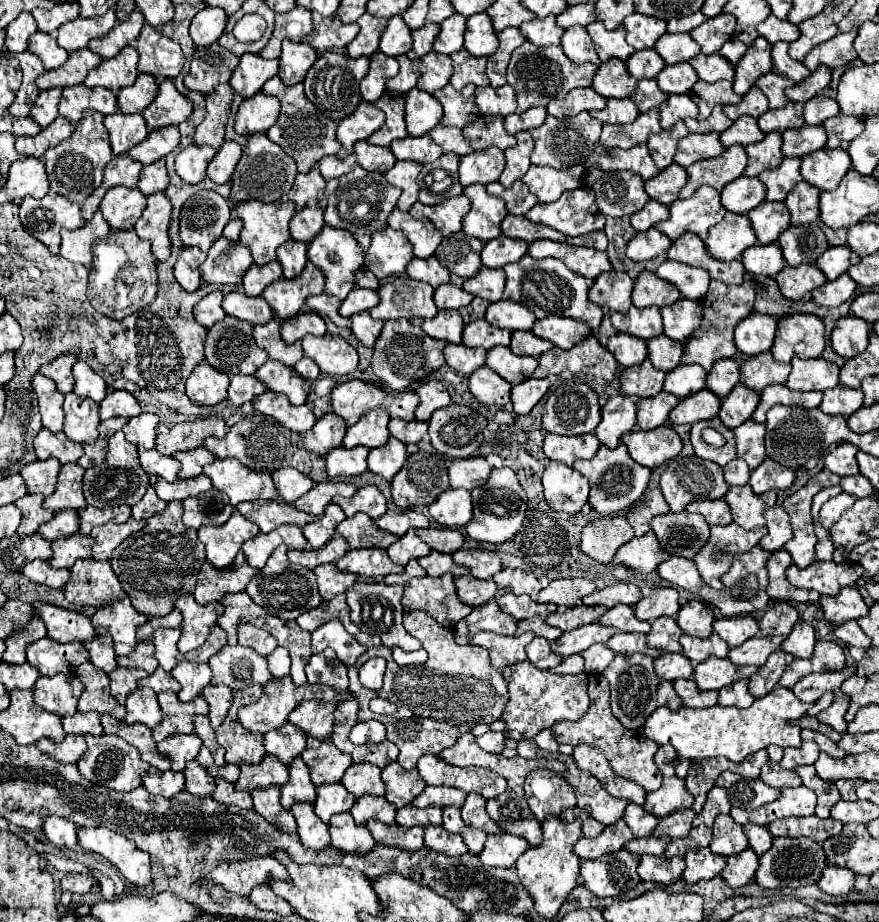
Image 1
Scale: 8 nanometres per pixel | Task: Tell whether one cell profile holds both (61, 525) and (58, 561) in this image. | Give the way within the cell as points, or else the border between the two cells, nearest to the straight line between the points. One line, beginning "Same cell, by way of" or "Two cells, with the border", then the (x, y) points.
Two cells, with the border (51, 543), (54, 542), (54, 540), (67, 538), (68, 536), (71, 536), (72, 534), (75, 534), (79, 531)

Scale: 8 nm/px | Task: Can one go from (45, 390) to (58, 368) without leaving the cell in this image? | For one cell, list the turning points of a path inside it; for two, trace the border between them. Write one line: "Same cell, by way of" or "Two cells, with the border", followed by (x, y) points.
Two cells, with the border (39, 371), (44, 376), (51, 378), (55, 382), (56, 388), (62, 394), (65, 395)

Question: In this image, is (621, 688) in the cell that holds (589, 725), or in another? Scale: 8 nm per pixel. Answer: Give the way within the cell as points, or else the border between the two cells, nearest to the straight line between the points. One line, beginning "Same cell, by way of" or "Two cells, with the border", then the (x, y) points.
Two cells, with the border (602, 673), (606, 680), (608, 680), (611, 688), (612, 714), (631, 731), (642, 731)

